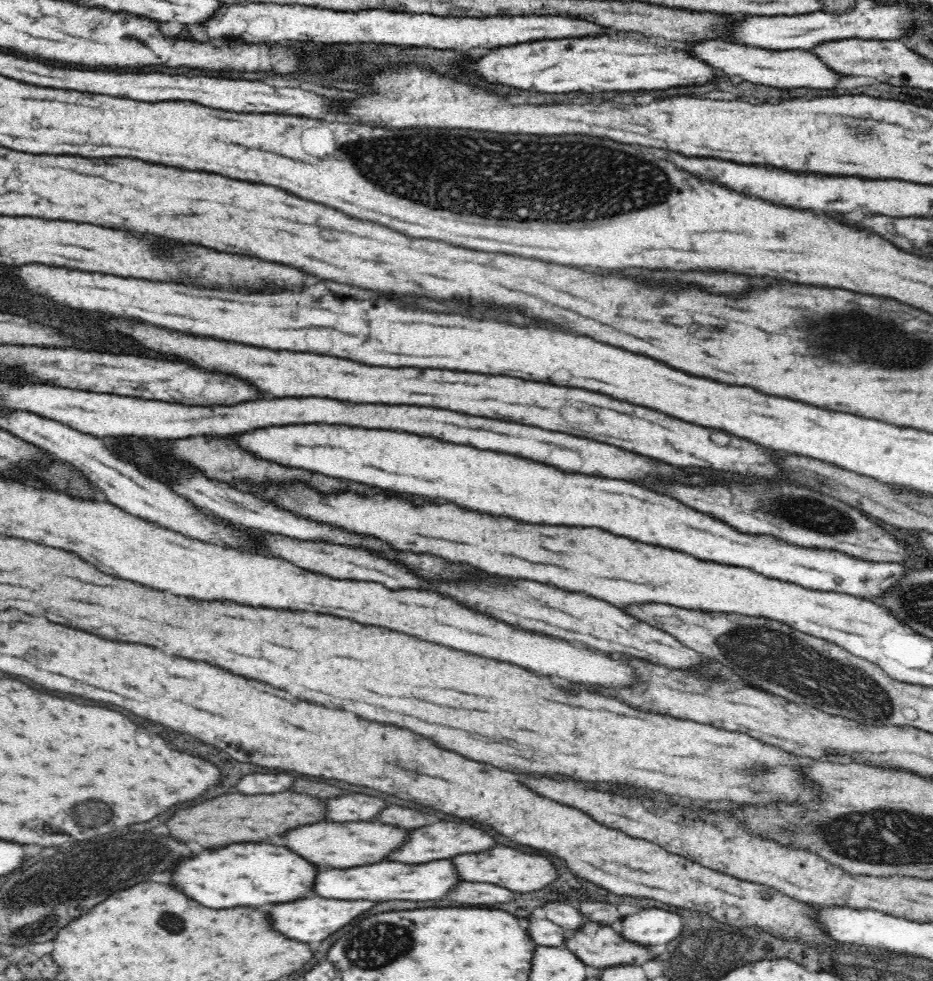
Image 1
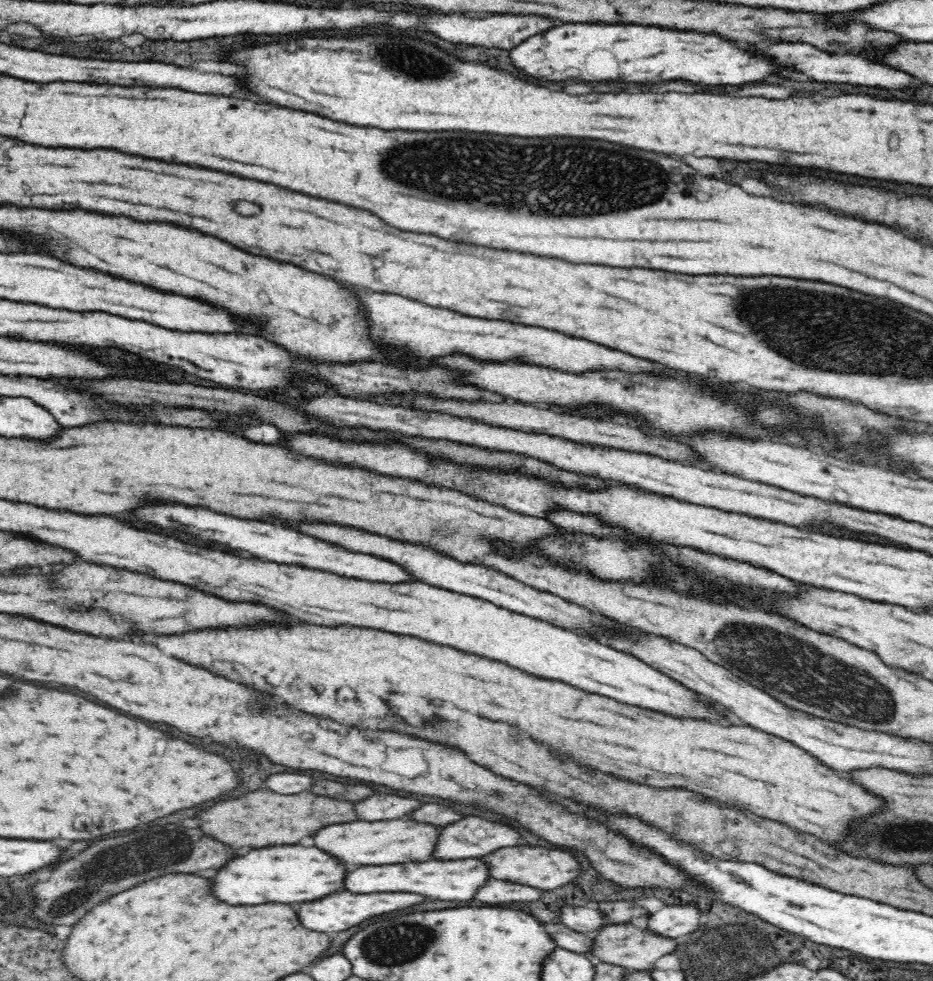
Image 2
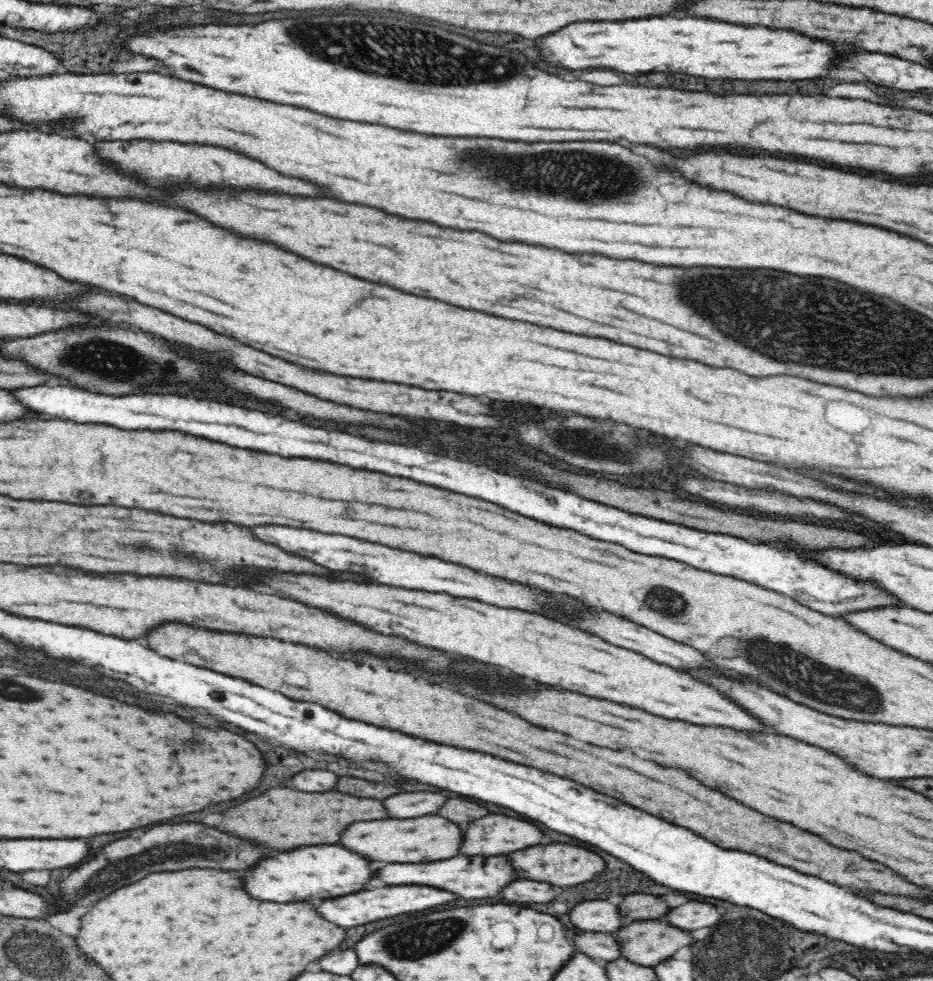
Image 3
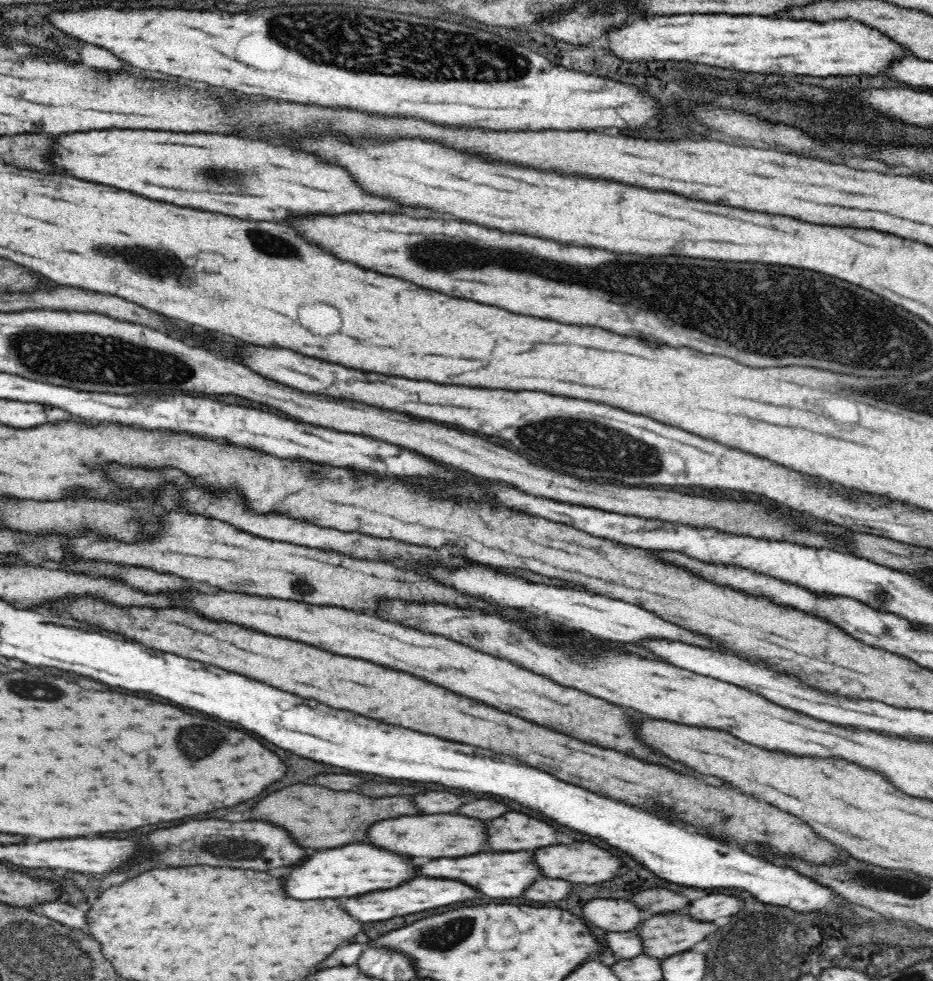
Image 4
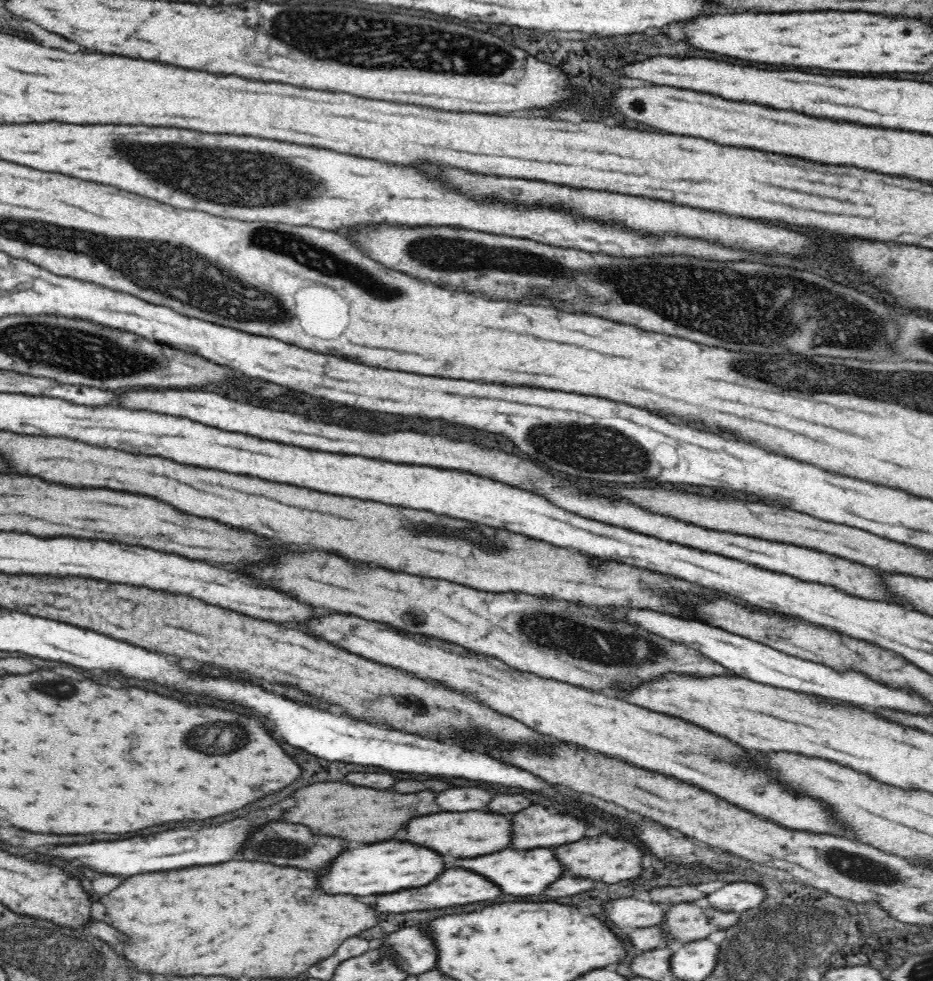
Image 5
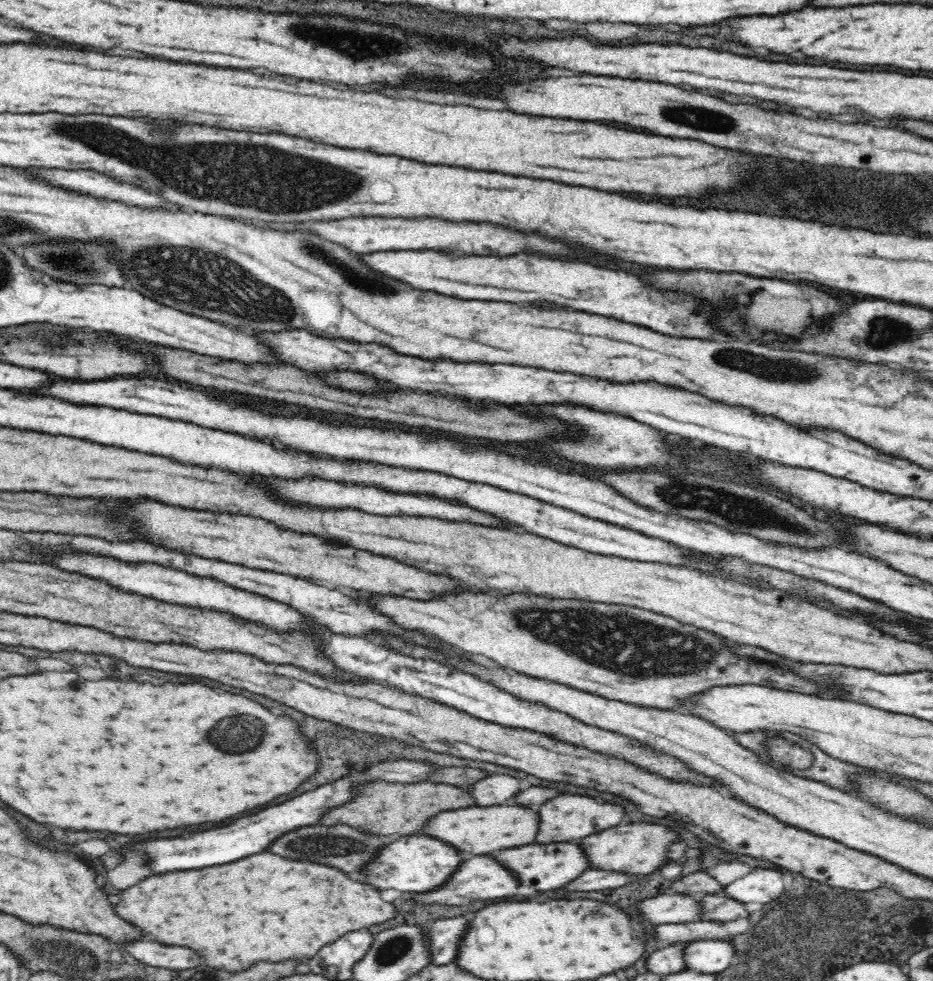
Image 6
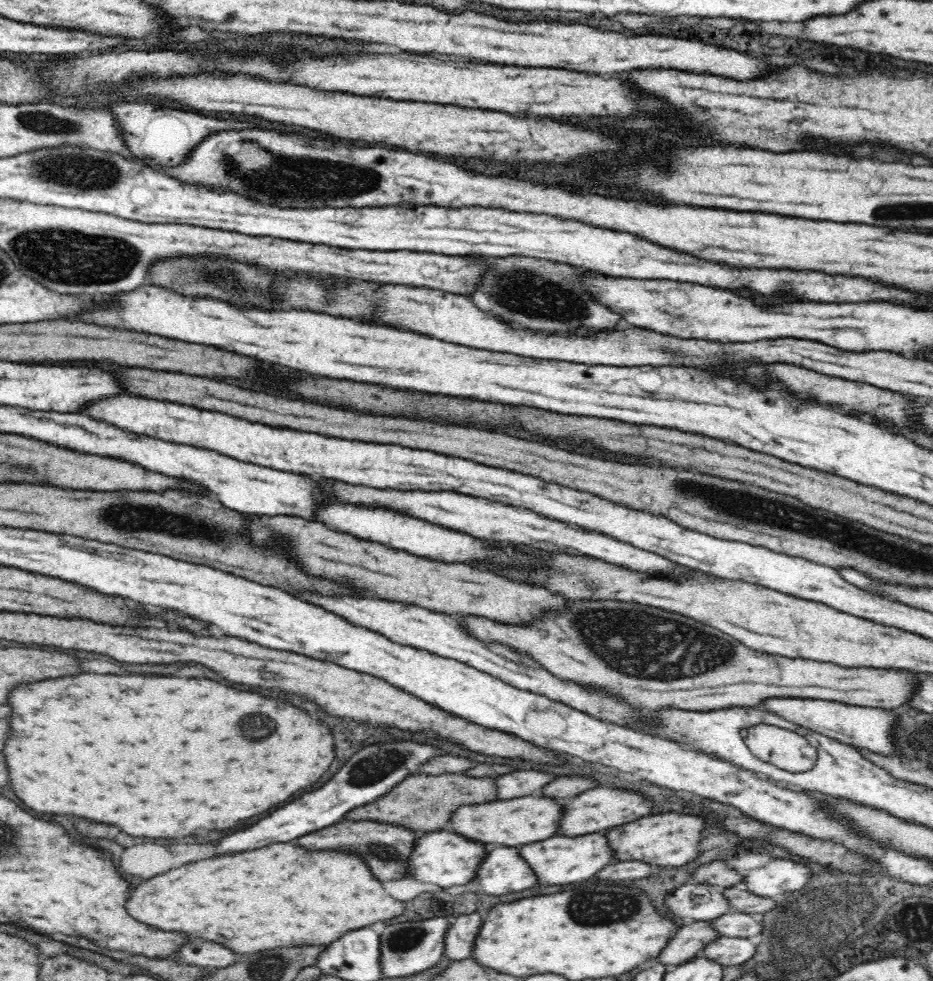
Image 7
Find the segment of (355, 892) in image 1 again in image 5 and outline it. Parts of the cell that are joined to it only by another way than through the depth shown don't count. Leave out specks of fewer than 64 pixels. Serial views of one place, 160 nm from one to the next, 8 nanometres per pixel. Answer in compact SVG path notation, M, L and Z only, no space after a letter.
M536 848L536 850L500 850L496 854L486 854L486 856L478 856L478 858L464 858L464 860L456 860L454 864L446 864L446 868L464 868L464 870L476 870L476 874L488 878L492 884L500 886L500 890L504 894L510 896L534 896L540 894L546 886L550 886L556 878L560 878L562 866L558 864L554 852L550 848Z

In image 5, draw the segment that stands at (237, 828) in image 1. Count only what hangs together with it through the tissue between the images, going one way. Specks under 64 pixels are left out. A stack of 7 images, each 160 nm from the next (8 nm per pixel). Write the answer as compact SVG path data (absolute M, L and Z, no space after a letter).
M318 782L294 792L294 806L284 812L284 822L304 824L312 834L338 836L344 842L380 842L394 836L410 818L422 814L436 814L440 808L434 802L434 792L392 794L374 788L352 786L346 782Z

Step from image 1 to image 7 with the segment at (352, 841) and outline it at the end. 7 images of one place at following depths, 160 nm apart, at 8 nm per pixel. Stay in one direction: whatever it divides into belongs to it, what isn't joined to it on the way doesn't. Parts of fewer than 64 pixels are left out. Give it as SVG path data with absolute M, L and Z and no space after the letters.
M514 798L514 800L496 800L488 804L476 806L460 806L456 814L452 814L450 824L456 834L472 838L480 844L500 844L500 846L522 846L530 842L538 842L556 834L558 820L562 816L562 806L552 798Z

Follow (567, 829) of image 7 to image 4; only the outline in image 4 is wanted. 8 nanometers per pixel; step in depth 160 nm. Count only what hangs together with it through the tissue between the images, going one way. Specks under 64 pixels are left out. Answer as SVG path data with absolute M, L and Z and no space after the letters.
M508 812L486 826L488 826L486 846L488 850L494 852L534 850L534 848L558 844L556 828L518 812Z

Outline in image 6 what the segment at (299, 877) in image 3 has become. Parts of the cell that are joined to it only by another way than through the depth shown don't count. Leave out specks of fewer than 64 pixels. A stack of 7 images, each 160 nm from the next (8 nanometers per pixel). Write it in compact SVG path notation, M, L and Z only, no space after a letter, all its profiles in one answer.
M404 836L388 846L382 848L382 852L368 862L366 870L360 872L362 882L374 886L376 890L400 890L400 892L428 892L438 888L448 880L452 872L456 872L458 864L462 862L460 854L444 844L438 838L428 836Z

